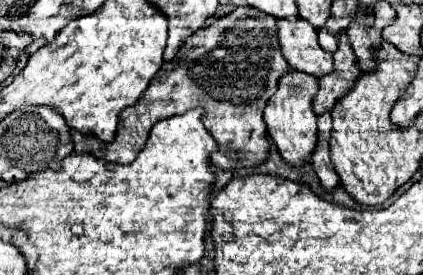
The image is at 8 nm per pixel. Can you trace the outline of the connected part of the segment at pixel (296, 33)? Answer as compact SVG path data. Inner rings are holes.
M275 18L279 50L291 68L321 76L331 72L333 60L331 52L325 52L317 42L317 30L299 18Z

